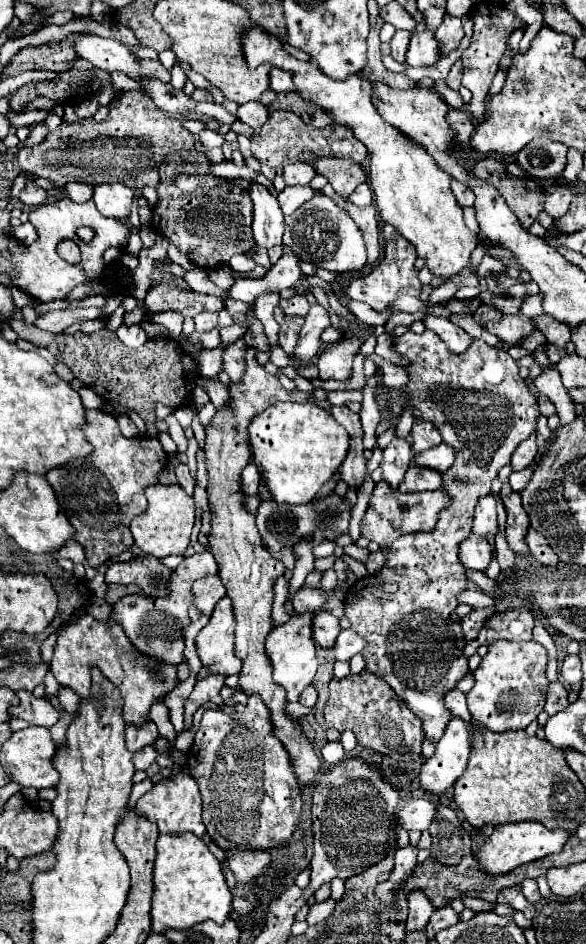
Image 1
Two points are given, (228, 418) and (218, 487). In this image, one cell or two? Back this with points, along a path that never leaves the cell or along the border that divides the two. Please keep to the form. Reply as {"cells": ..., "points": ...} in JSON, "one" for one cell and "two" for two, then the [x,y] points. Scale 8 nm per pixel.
{"cells":"one","points":[[219,487]]}

